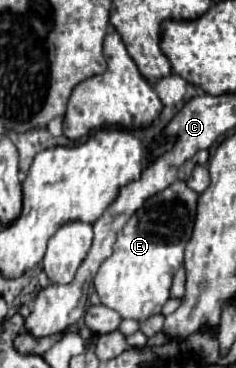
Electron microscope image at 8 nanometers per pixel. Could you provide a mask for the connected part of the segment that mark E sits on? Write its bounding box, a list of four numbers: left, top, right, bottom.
[94,180,198,320]

